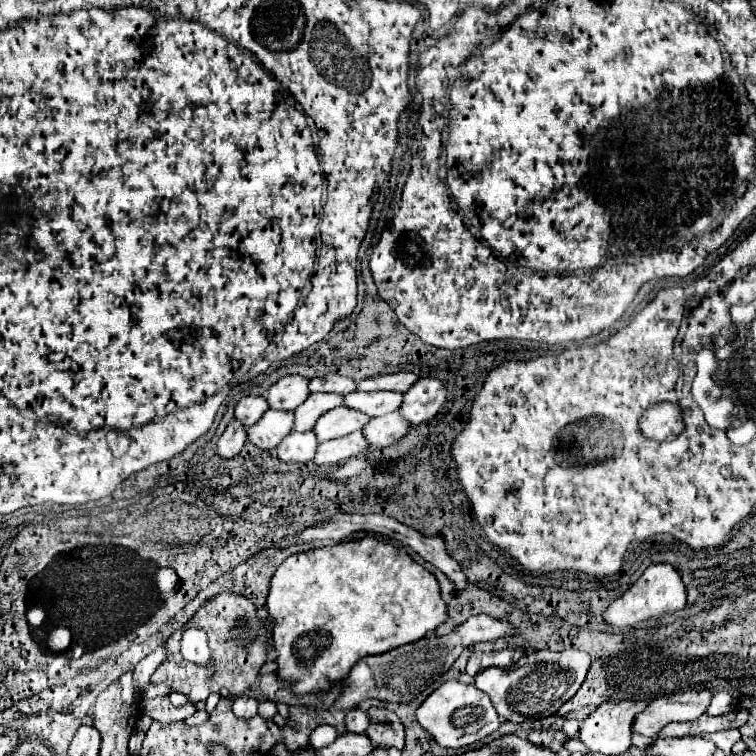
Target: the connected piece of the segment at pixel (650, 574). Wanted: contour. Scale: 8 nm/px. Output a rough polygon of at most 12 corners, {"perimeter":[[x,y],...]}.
{"perimeter":[[651,564],[603,612],[621,628],[685,608],[671,564]]}

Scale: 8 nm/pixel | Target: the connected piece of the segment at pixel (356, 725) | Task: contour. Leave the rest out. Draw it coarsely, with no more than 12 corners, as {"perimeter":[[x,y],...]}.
{"perimeter":[[359,708],[345,716],[347,732],[365,732],[369,714]]}

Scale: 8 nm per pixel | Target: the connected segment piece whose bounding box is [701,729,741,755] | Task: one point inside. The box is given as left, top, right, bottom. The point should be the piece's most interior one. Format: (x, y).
(724, 740)

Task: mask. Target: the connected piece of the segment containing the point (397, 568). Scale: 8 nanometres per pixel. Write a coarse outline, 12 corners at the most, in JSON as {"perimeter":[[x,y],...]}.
{"perimeter":[[373,536],[273,574],[277,674],[323,696],[447,620],[437,578]]}

